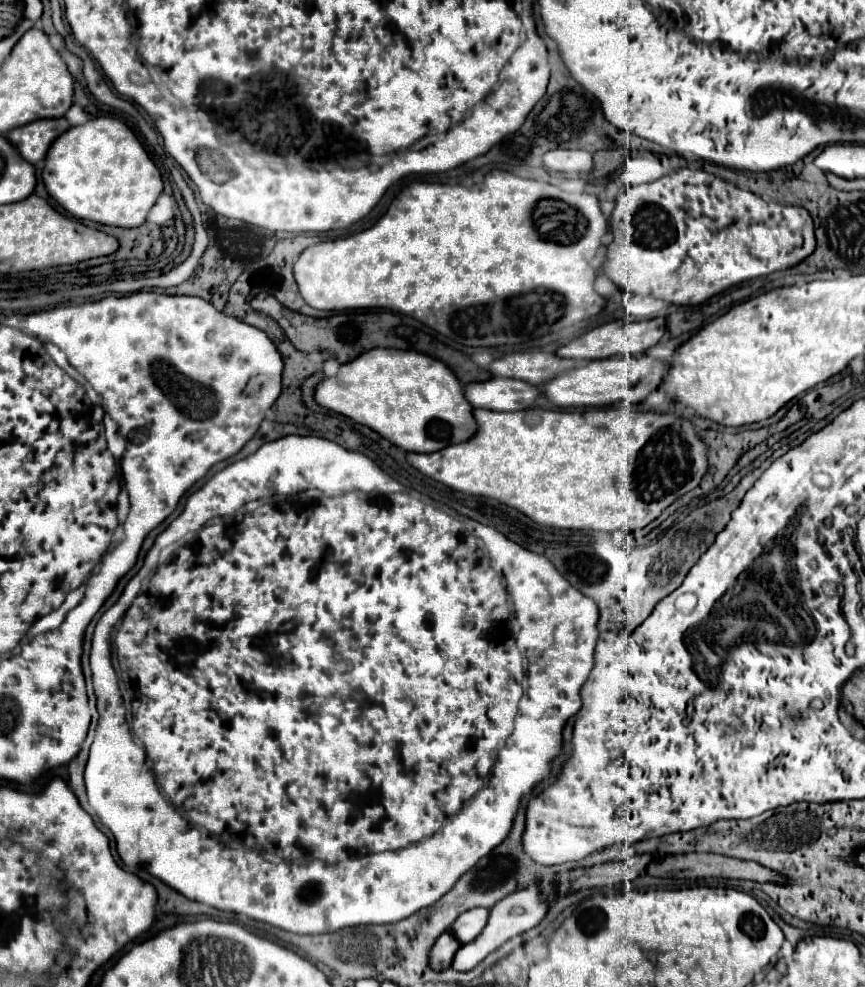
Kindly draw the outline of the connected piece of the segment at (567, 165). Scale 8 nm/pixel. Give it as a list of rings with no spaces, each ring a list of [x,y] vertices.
[[[553,149],[545,153],[543,163],[551,171],[559,173],[587,173],[593,169],[593,155],[587,151],[571,151],[571,149]]]

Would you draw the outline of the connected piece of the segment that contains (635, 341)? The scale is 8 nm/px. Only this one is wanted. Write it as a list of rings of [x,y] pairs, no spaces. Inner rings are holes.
[[[655,317],[655,319],[645,319],[645,321],[611,321],[605,325],[599,325],[577,339],[569,341],[567,345],[559,347],[555,351],[557,357],[561,359],[577,359],[577,361],[589,361],[589,359],[607,359],[613,355],[639,355],[645,353],[649,347],[653,347],[661,337],[665,335],[665,319]]]

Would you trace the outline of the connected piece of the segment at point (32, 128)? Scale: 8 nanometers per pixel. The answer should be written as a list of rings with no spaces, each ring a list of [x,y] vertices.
[[[65,117],[39,119],[39,121],[33,121],[29,125],[23,125],[19,129],[9,131],[5,137],[21,153],[21,157],[25,157],[25,161],[37,163],[45,157],[49,145],[55,141],[55,137],[65,133],[69,127],[71,125],[67,123]]]

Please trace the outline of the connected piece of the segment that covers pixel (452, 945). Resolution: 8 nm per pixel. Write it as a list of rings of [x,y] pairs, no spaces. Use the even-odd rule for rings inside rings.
[[[445,931],[433,945],[433,949],[429,951],[429,967],[433,971],[443,971],[451,965],[451,959],[455,955],[455,951],[459,949],[459,943],[455,941],[455,937]]]

